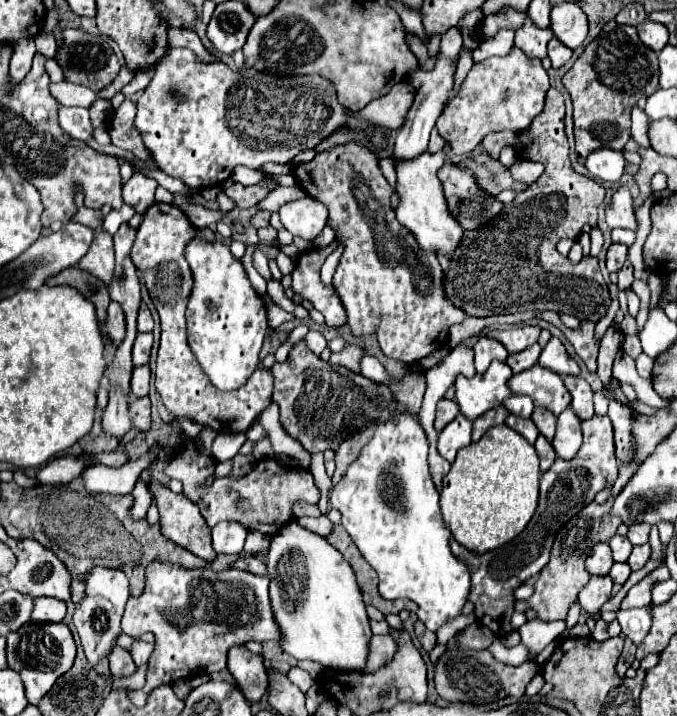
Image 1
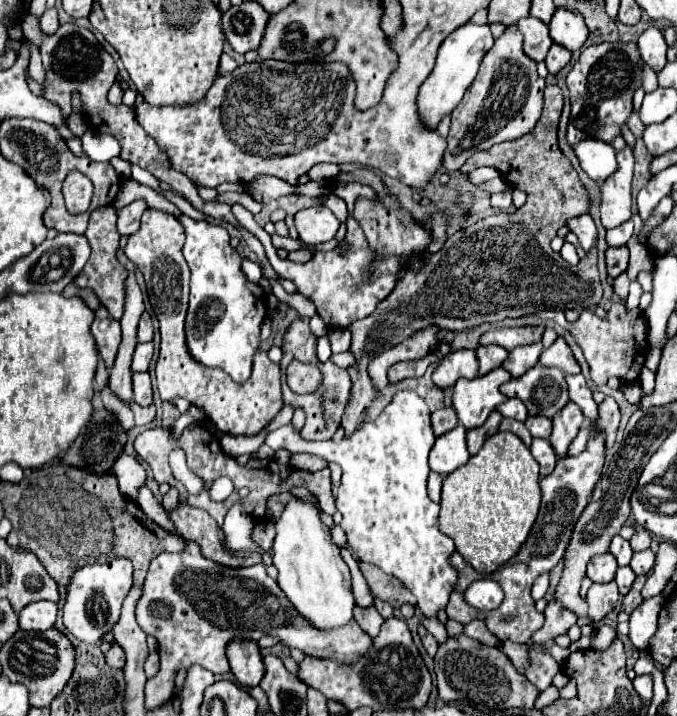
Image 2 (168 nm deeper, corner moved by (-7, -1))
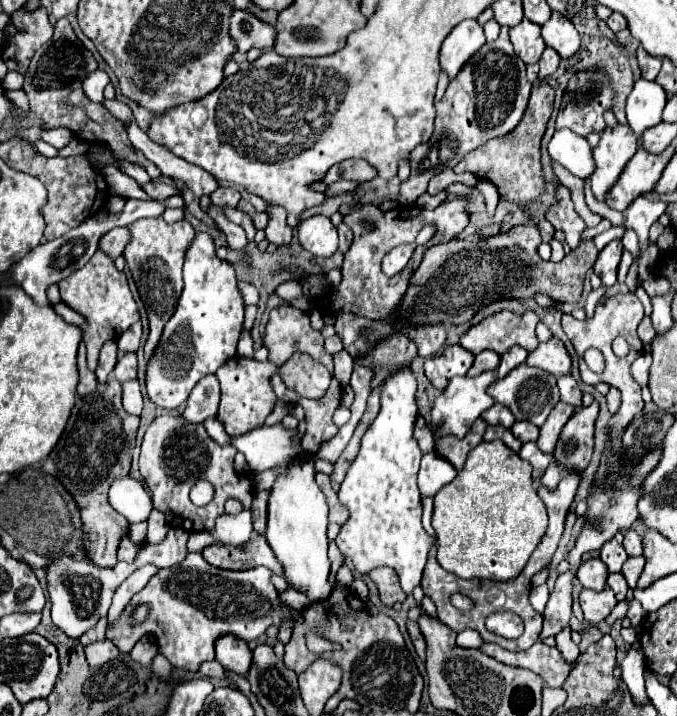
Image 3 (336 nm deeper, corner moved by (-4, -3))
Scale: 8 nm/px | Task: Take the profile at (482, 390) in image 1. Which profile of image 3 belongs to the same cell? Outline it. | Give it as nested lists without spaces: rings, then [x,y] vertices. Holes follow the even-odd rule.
[[[481,372],[479,376],[475,378],[469,378],[469,376],[459,376],[459,378],[453,378],[449,382],[449,386],[435,398],[433,402],[433,408],[431,408],[431,420],[427,422],[429,428],[433,430],[435,436],[455,436],[455,438],[463,438],[471,424],[481,416],[483,410],[491,408],[495,400],[491,400],[491,396],[487,396],[487,386],[495,382],[495,374],[493,372]]]

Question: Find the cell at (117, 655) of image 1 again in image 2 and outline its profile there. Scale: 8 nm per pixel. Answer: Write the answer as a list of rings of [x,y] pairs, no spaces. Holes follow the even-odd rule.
[[[114,642],[112,644],[112,648],[110,648],[110,652],[106,654],[106,664],[108,666],[112,666],[112,668],[124,668],[124,664],[126,664],[126,656],[124,656],[124,650]]]

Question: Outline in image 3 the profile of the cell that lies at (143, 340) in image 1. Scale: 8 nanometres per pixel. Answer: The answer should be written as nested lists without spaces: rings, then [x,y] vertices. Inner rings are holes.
[[[133,352],[119,356],[113,374],[119,382],[127,382],[127,380],[137,378],[137,356]]]

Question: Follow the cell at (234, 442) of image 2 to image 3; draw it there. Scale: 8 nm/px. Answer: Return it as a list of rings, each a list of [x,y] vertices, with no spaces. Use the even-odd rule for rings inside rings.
[[[283,424],[275,426],[259,426],[245,436],[237,436],[231,440],[231,444],[245,454],[245,460],[251,470],[263,472],[263,470],[273,470],[277,468],[277,478],[271,486],[269,494],[269,508],[267,508],[267,530],[265,538],[277,556],[277,560],[285,568],[285,578],[289,584],[297,586],[303,590],[303,594],[309,598],[309,602],[325,600],[331,594],[331,584],[327,582],[329,578],[329,558],[327,558],[327,502],[321,492],[321,488],[315,482],[315,464],[313,458],[303,450],[301,442],[295,440],[297,430],[287,430]]]

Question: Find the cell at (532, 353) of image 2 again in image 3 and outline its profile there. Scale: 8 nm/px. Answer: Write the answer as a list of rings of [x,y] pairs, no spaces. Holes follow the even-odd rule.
[[[519,346],[509,348],[509,350],[501,356],[501,364],[499,364],[499,368],[497,368],[497,378],[507,376],[513,368],[517,368],[519,364],[523,364],[525,358],[527,358],[527,354],[529,354],[529,352],[527,352],[525,348],[519,348]]]

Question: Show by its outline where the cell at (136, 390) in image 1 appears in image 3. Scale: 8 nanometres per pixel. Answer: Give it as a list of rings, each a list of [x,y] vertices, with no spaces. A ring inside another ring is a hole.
[[[129,380],[123,382],[123,408],[129,414],[139,416],[143,410],[143,396],[141,396],[141,388],[137,380]]]

